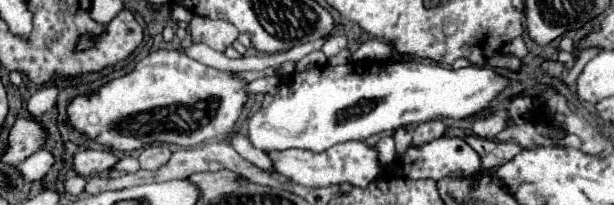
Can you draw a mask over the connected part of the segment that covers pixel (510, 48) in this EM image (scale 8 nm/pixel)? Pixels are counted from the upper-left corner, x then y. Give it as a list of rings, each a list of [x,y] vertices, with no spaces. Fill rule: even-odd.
[[[519,36],[519,38],[513,38],[511,42],[503,44],[501,52],[503,52],[503,54],[513,54],[513,56],[521,58],[521,56],[525,56],[525,54],[527,54],[527,48],[525,48],[525,42],[523,42],[523,38]]]

